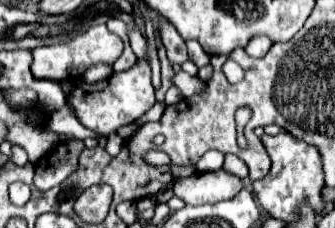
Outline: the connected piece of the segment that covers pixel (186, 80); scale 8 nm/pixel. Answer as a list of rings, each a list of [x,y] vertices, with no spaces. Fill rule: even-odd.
[[[184,71],[176,73],[172,78],[172,83],[180,89],[185,98],[188,98],[191,94],[195,94],[195,92],[199,92],[203,88],[203,82],[197,76],[193,78],[193,76],[190,76]]]

